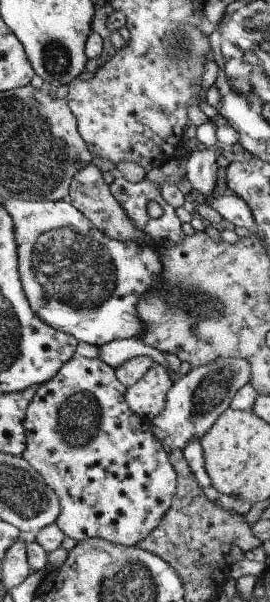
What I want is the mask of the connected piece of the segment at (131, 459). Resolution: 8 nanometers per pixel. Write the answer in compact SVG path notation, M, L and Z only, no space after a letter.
M75 355L73 359L70 359L57 371L57 375L54 375L53 379L38 386L31 403L28 405L24 419L26 447L21 456L35 471L38 471L43 476L45 483L55 491L61 506L61 511L59 511L59 516L55 523L67 537L71 537L75 541L99 538L117 545L124 545L125 547L137 546L142 539L145 539L161 523L161 519L171 507L175 497L177 473L175 473L173 465L171 465L169 452L157 441L157 437L152 431L151 423L131 411L131 407L129 407L125 399L126 391L127 387L117 379L114 369L111 369L107 363L103 363L99 358L89 359Z

